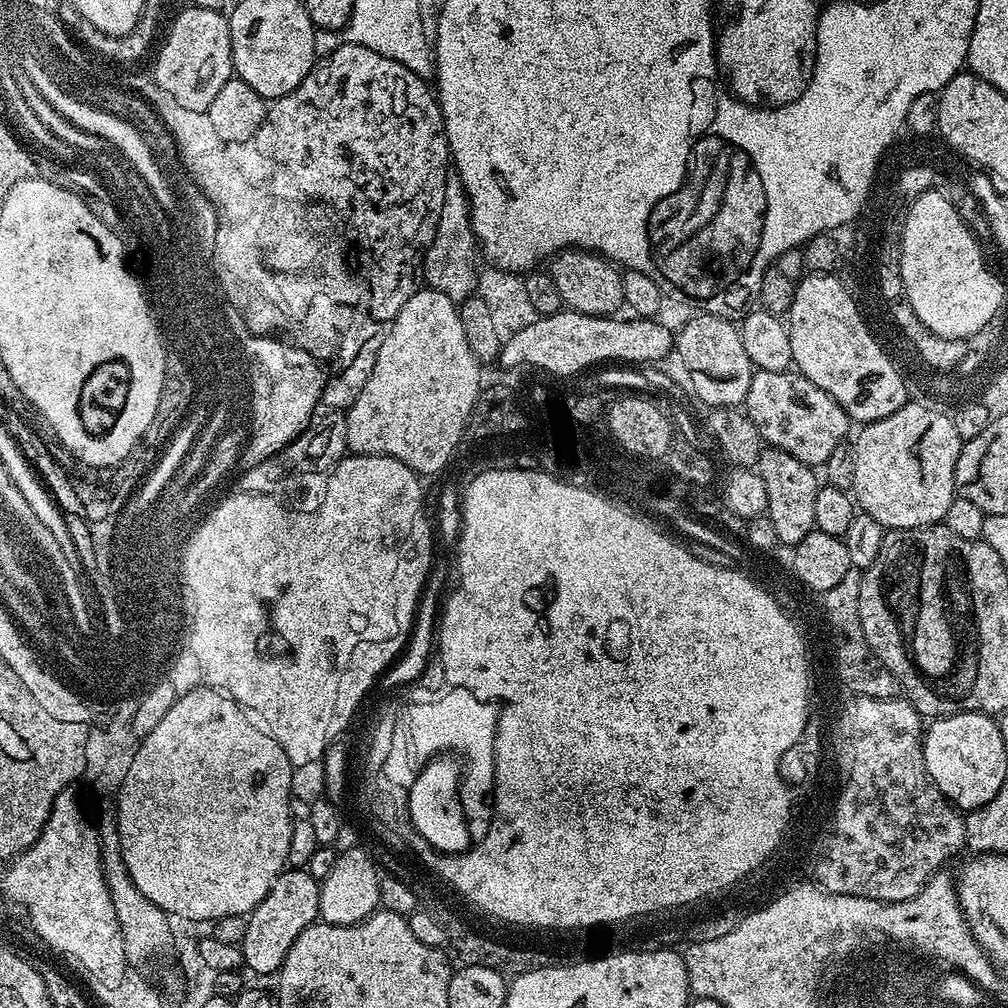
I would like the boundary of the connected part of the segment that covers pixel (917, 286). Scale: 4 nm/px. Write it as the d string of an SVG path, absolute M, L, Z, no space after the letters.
M923 192L907 205L904 233L898 239L901 282L914 314L934 334L944 339L968 340L991 317L993 308L1001 304L1001 290L988 276L990 264L985 253L980 253L979 242L964 225L959 210L942 193Z

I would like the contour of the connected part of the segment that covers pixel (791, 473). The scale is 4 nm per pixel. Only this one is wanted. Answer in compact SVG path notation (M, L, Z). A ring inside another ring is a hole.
M765 447L760 453L760 460L754 466L759 472L762 482L766 482L766 502L768 511L766 515L770 522L774 522L774 534L781 545L795 546L806 538L815 528L814 498L818 481L809 465L798 462L794 454L786 454L786 450Z

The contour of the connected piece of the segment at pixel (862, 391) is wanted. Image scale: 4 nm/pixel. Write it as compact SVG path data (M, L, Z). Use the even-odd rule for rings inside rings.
M808 274L797 283L794 302L786 317L786 325L795 371L810 378L814 386L822 386L822 390L826 390L826 394L830 394L830 398L834 398L834 402L838 402L838 406L846 410L849 421L860 420L861 425L866 425L894 414L894 410L909 403L910 399L906 386L903 385L903 378L895 369L894 362L886 352L873 344L864 327L861 327L860 320L857 320L859 312L860 307L855 298L851 296L837 275Z

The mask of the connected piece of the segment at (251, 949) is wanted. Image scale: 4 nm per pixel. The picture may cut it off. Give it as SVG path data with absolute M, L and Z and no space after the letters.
M288 868L280 872L278 878L274 878L274 886L270 886L266 898L262 898L256 909L247 915L246 938L238 946L244 955L243 967L260 976L268 976L271 972L272 975L279 973L298 934L317 923L320 915L319 893L320 881L314 879L305 869Z

